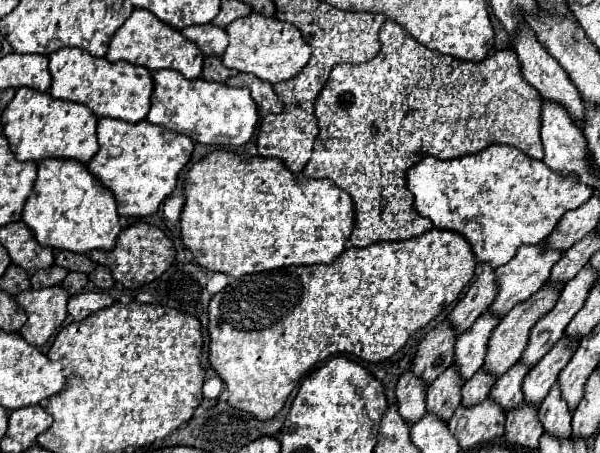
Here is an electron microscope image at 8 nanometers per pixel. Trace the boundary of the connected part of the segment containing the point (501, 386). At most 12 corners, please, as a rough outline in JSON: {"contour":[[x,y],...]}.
{"contour":[[515,363],[491,387],[489,399],[503,413],[523,401],[521,383],[529,367]]}

